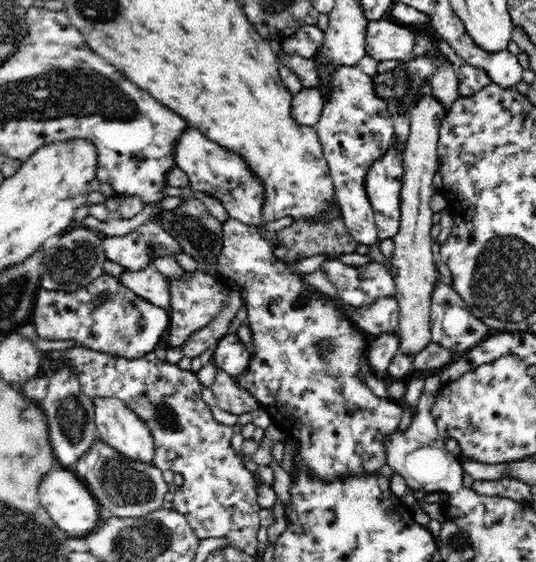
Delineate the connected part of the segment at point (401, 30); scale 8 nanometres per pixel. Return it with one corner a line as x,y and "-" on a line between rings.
390,18
370,20
365,33
367,56
378,63
405,60
415,47
415,29

